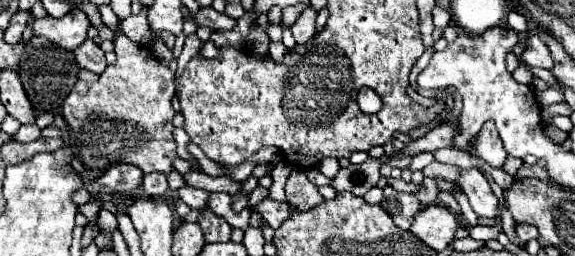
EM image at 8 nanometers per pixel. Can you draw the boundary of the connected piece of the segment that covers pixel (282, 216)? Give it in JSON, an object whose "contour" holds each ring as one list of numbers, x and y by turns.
{"contour":[[271,198,261,200,261,202,255,206,255,210,263,214,265,222,267,222,273,230,277,230,277,228,291,216,287,202,275,202,275,200,271,200]]}

